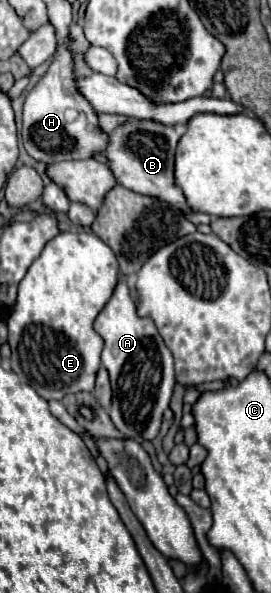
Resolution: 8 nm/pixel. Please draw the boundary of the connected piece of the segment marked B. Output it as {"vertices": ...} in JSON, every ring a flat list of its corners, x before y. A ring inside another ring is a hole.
{"vertices":[[130,119,124,125,116,127,110,133,110,137,112,137,112,141,108,143,106,157,110,159,110,169,122,187,136,191,140,195,156,197,184,213,194,213,188,207,182,189,174,181,174,149,180,139,178,129,160,125,154,121]]}

